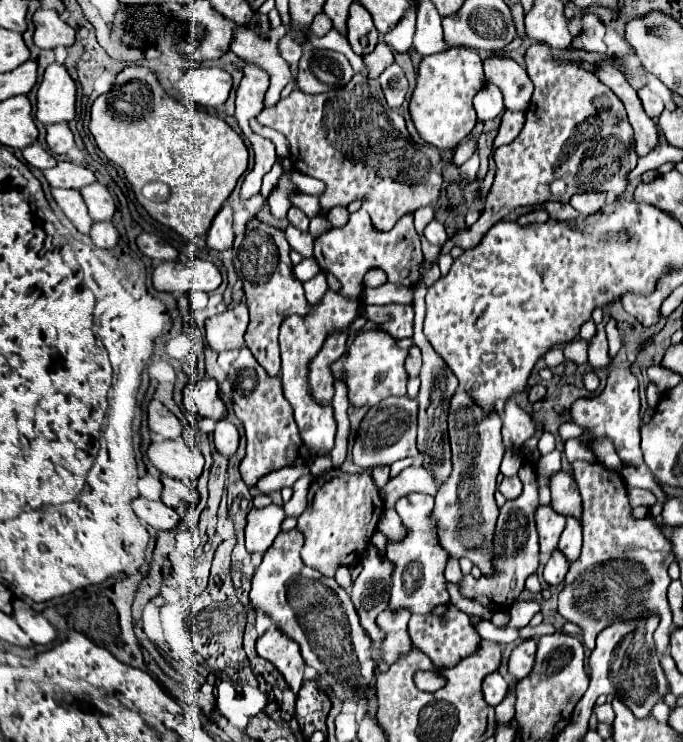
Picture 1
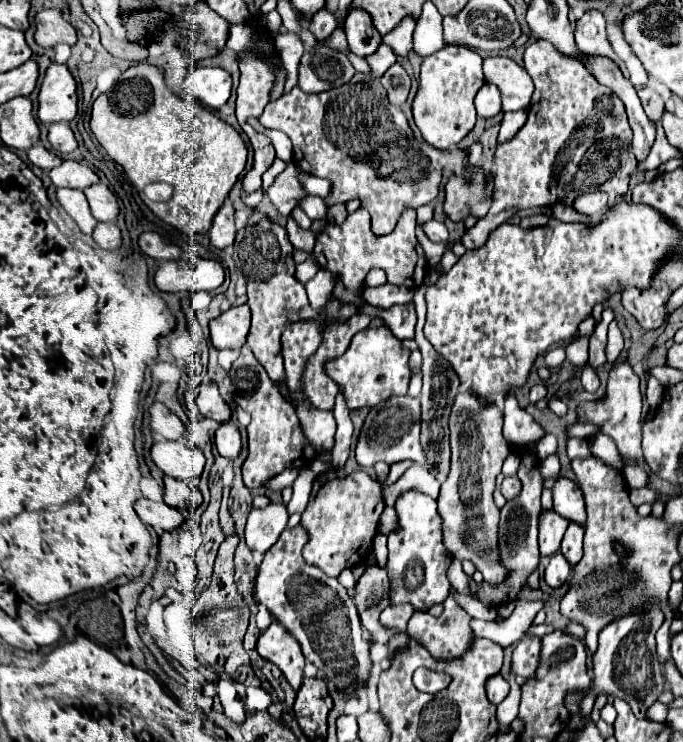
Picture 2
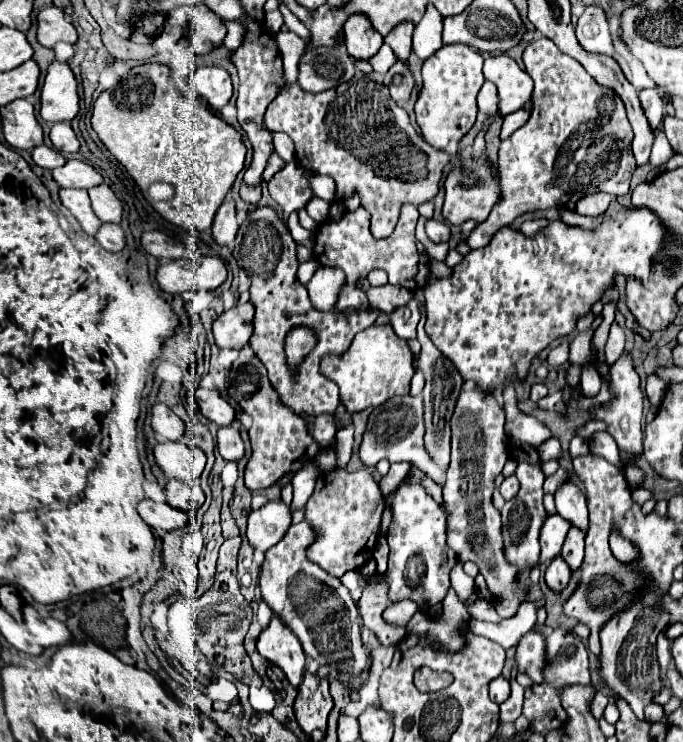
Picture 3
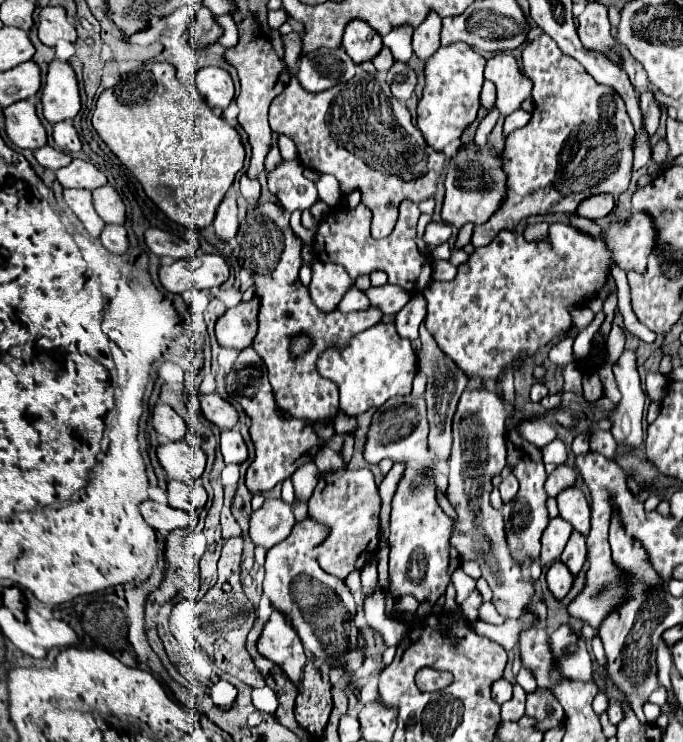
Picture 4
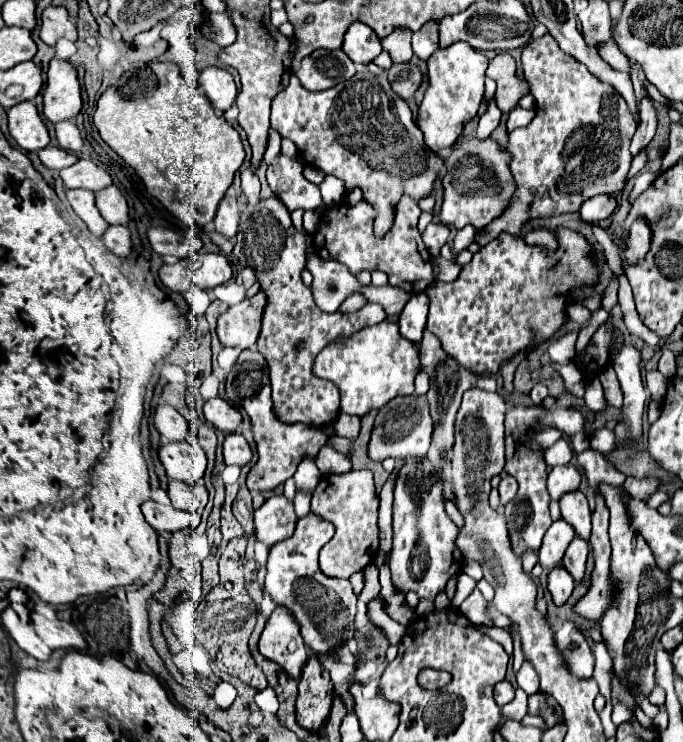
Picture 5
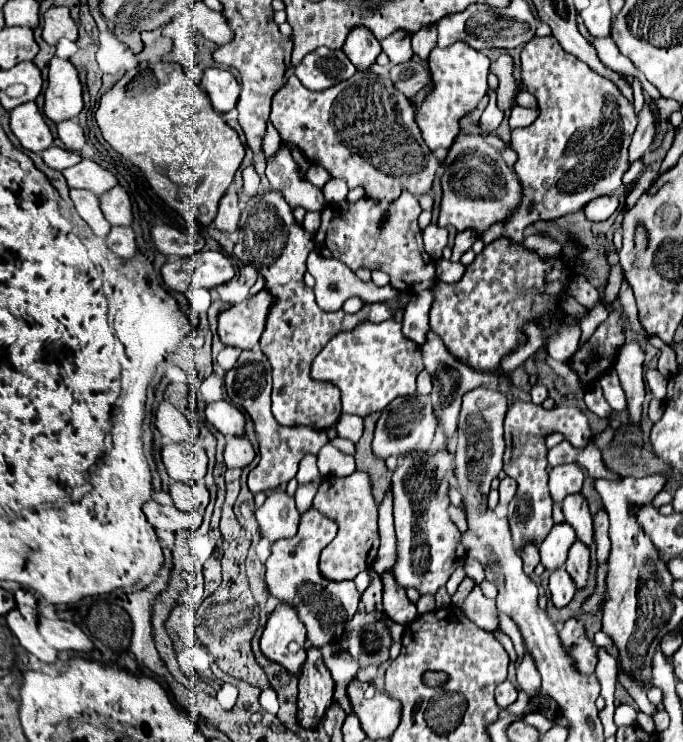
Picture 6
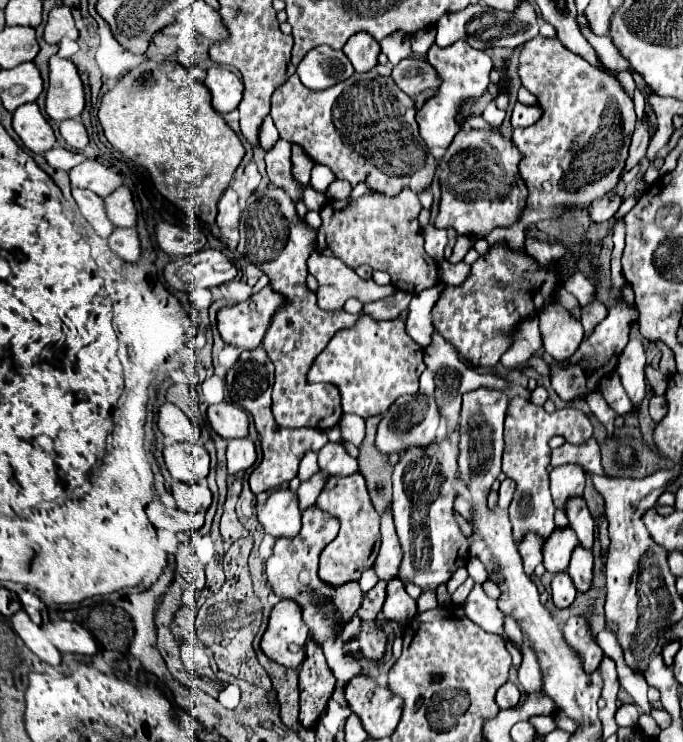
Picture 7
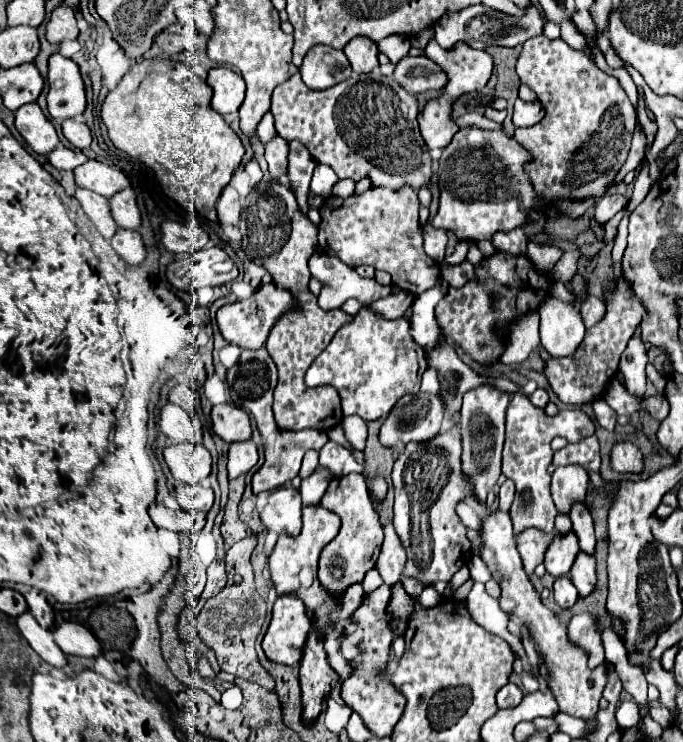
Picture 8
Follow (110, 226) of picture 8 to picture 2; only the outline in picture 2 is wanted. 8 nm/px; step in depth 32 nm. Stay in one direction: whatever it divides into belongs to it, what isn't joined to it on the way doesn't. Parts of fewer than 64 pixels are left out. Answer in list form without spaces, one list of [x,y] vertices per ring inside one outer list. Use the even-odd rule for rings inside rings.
[[[58,188],[56,190],[56,200],[68,212],[68,216],[78,224],[78,228],[84,234],[92,234],[92,228],[96,226],[96,220],[90,214],[90,208],[88,208],[88,202],[84,200],[82,190]]]

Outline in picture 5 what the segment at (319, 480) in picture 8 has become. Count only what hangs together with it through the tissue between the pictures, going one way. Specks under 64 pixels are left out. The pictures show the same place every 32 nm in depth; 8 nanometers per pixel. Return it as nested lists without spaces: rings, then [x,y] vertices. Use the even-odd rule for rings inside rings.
[[[302,492],[296,494],[296,498],[294,498],[294,510],[296,510],[296,516],[298,516],[298,518],[302,518],[304,514],[310,512],[310,508],[308,508],[310,496],[312,496],[312,494],[302,494]]]

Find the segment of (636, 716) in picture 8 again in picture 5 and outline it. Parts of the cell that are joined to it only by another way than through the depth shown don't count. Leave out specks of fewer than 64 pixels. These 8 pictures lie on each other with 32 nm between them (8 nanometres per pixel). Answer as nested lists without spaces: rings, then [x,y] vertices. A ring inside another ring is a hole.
[[[616,702],[614,706],[612,706],[612,722],[618,726],[618,724],[622,724],[624,720],[628,720],[628,716],[632,714],[632,710],[628,708],[628,706],[624,706],[624,704],[620,704],[620,702]]]

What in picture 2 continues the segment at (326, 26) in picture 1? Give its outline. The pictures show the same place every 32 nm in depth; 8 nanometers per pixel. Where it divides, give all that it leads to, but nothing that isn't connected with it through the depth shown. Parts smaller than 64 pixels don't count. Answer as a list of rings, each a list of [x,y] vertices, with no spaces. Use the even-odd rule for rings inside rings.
[[[322,8],[322,10],[312,18],[312,22],[308,24],[310,32],[312,32],[318,40],[328,38],[328,36],[330,36],[330,32],[332,32],[336,26],[338,26],[338,24],[336,24],[334,16],[332,16],[330,12],[326,12],[324,8]]]

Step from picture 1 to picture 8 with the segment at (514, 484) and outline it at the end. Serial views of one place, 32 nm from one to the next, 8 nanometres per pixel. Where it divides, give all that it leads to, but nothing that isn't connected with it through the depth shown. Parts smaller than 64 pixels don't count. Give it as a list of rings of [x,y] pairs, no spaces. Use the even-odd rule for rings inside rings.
[[[506,480],[506,482],[500,486],[500,492],[498,492],[500,510],[508,510],[510,504],[512,504],[512,498],[514,498],[514,482],[512,482],[512,480]]]

